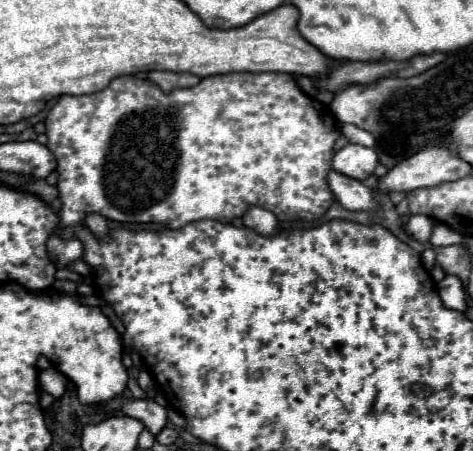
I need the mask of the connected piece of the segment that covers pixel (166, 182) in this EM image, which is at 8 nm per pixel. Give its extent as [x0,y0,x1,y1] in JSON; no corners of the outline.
[45,74,339,228]

